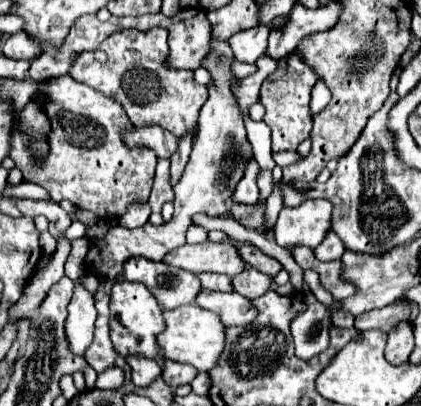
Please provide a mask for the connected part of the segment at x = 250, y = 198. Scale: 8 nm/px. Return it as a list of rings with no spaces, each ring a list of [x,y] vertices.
[[[252,160],[246,166],[246,174],[240,180],[232,200],[234,202],[244,202],[244,204],[256,204],[258,202],[258,186],[256,186],[256,174],[258,174],[258,164]]]

